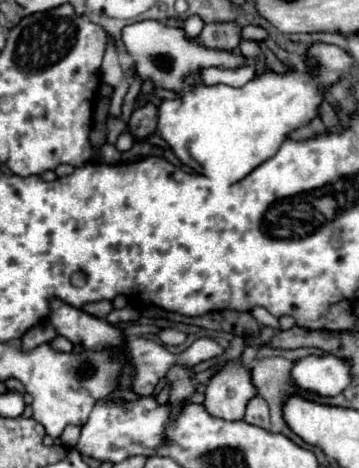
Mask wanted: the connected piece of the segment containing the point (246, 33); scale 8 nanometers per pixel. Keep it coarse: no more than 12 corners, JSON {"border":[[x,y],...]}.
{"border":[[260,26],[242,28],[242,40],[262,42],[268,36]]}

